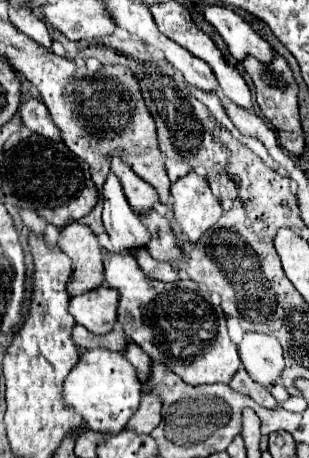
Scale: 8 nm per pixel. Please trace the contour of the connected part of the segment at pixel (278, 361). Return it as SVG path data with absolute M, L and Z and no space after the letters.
M248 332L238 344L238 350L246 372L262 386L272 386L284 370L282 348L272 336Z

